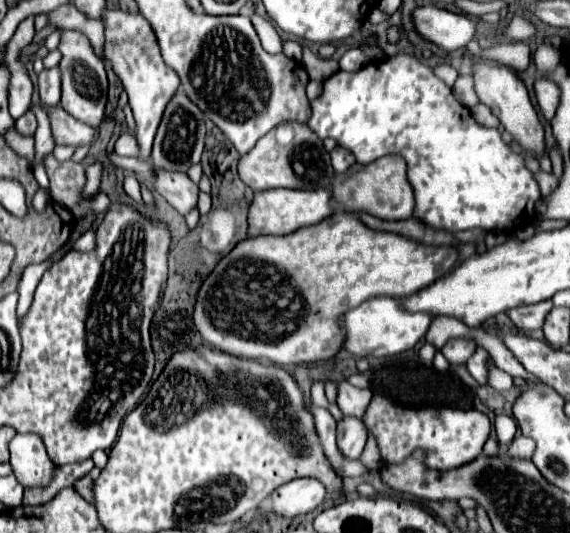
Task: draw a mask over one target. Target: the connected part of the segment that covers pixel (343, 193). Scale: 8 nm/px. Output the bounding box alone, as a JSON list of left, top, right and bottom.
[332,155,414,219]

